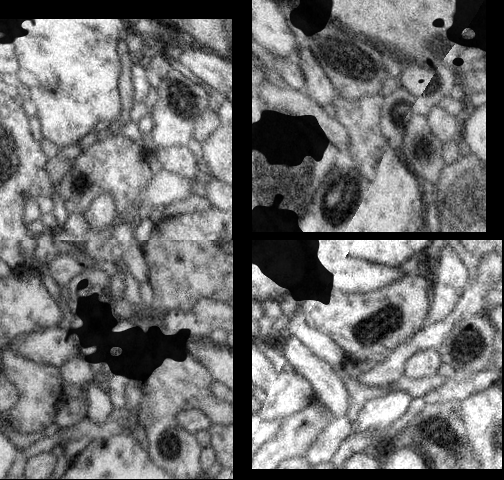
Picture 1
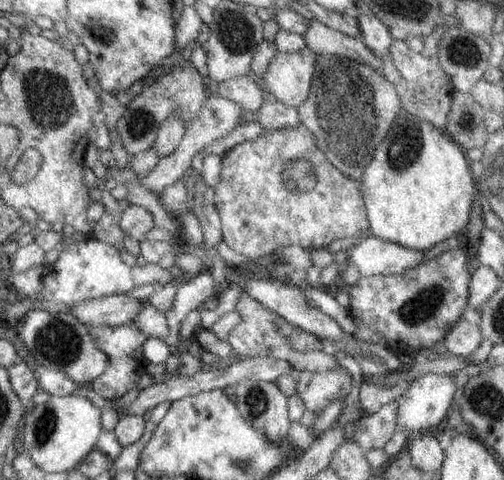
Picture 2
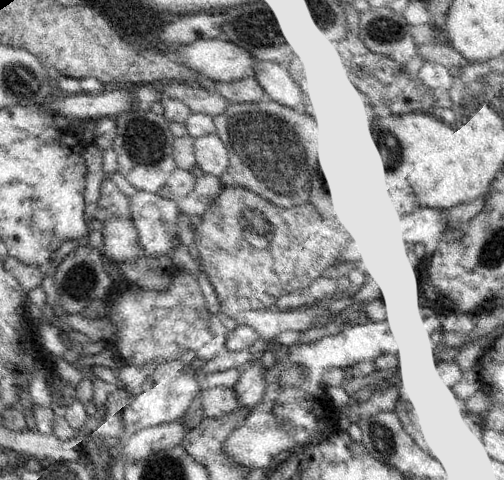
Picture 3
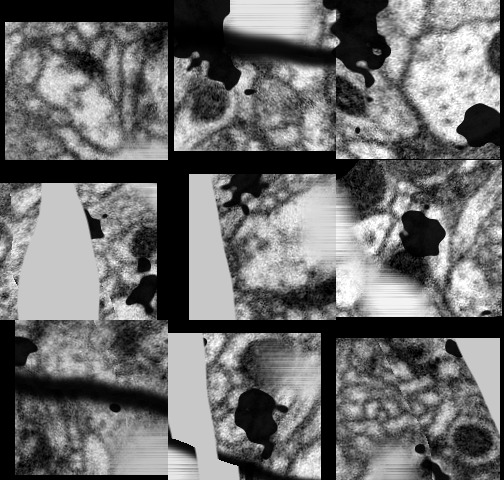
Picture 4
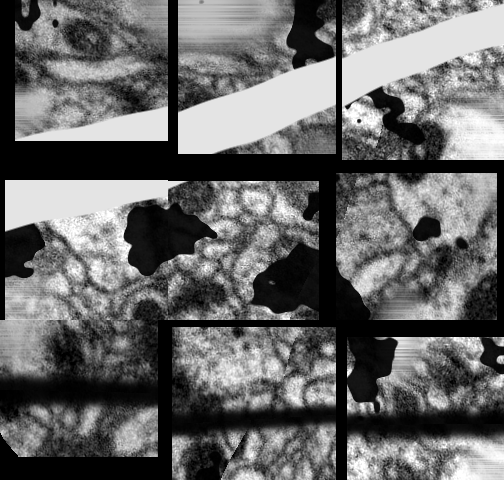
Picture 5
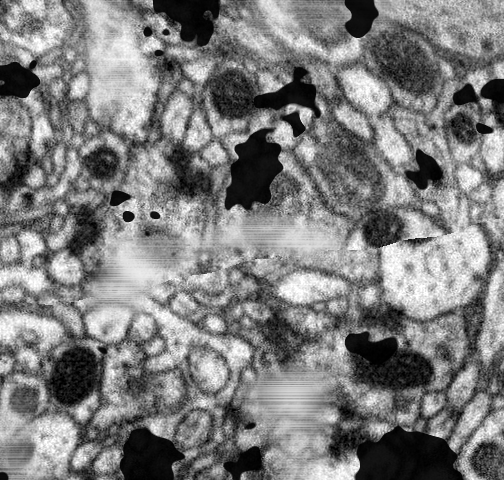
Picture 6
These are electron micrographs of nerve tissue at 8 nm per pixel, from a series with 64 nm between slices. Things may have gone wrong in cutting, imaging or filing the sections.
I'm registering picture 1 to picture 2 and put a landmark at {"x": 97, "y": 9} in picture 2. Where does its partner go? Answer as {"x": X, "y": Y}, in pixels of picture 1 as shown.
{"x": 48, "y": 66}

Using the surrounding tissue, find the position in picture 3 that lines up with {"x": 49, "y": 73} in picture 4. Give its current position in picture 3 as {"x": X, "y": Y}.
{"x": 501, "y": 400}

